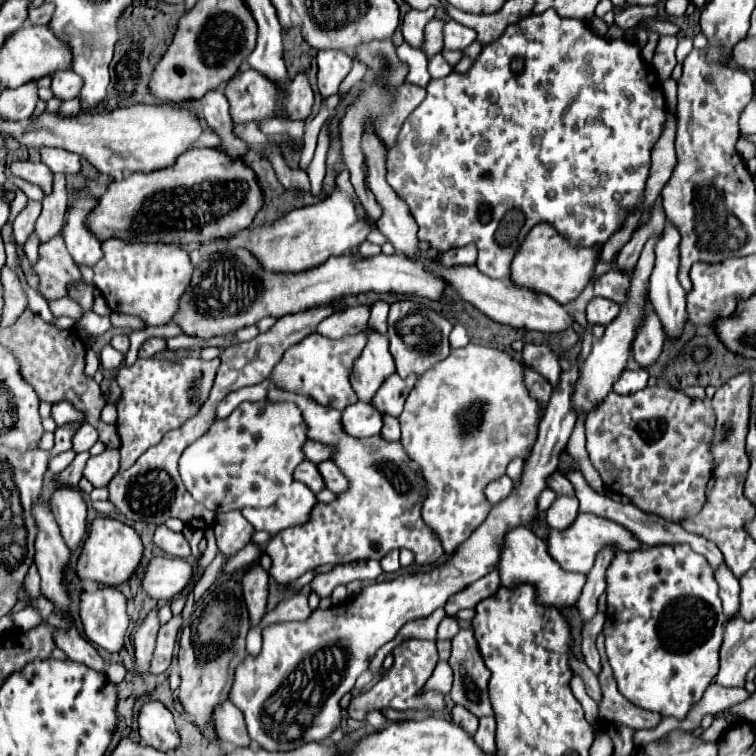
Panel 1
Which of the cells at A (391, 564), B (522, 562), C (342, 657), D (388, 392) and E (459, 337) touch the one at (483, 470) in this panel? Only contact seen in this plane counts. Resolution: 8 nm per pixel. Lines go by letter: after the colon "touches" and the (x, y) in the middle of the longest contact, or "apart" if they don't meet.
A: apart
B: apart
C: touches (474, 530)
D: touches (408, 396)
E: touches (460, 347)

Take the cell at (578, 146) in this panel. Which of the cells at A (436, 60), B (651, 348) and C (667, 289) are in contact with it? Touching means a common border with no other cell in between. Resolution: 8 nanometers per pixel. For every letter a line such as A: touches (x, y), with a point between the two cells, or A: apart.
A: touches (443, 77)
B: apart
C: apart

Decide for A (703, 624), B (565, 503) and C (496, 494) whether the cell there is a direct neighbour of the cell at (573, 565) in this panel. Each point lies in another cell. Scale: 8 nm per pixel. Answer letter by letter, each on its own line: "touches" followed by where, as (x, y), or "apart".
A: touches (629, 550)
B: touches (567, 525)
C: apart

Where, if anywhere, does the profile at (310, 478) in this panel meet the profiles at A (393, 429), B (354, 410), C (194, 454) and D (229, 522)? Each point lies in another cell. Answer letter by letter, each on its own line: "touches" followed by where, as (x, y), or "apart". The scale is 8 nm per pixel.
A: apart
B: apart
C: touches (296, 468)
D: apart

